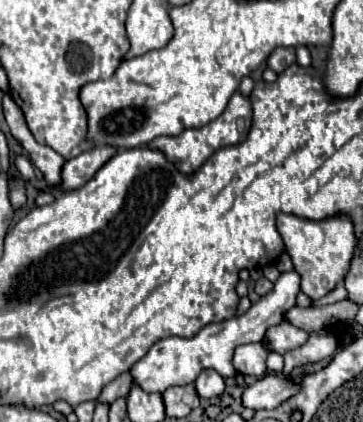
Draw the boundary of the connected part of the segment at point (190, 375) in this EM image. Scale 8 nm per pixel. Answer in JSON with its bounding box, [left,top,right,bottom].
[128,270,300,392]

